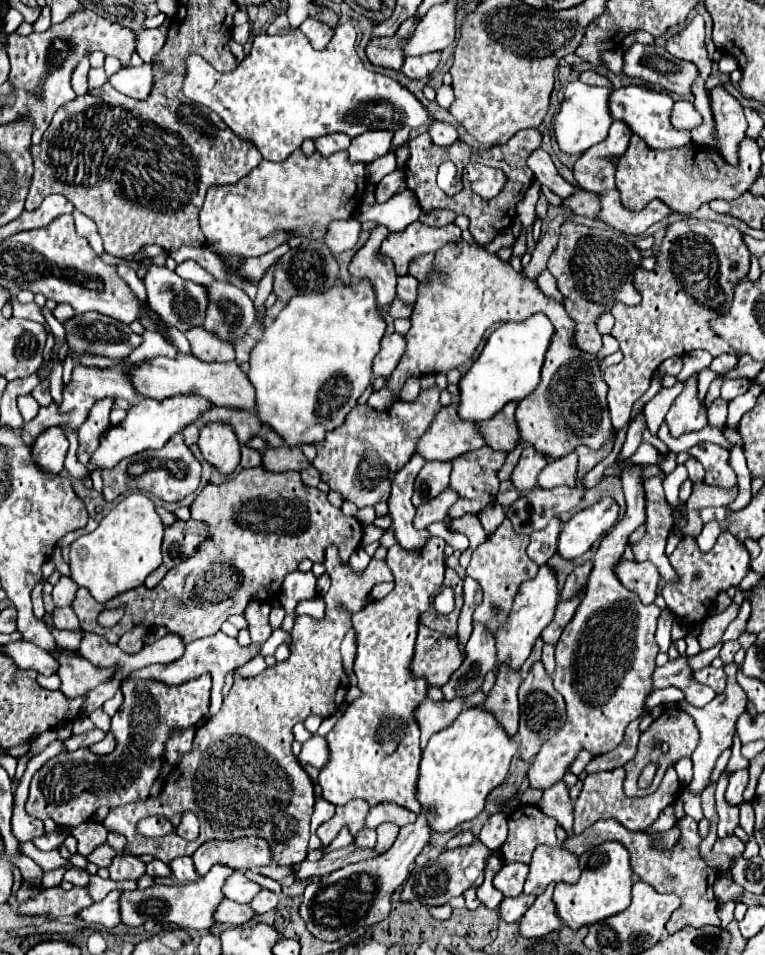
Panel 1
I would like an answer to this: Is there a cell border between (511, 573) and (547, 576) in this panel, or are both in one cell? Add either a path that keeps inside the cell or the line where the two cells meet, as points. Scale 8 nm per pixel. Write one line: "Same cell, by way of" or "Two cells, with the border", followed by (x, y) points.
Two cells, with the border (495, 635), (503, 625), (507, 624), (507, 617), (510, 616), (516, 594), (519, 592), (522, 582), (534, 578), (538, 573), (539, 567)

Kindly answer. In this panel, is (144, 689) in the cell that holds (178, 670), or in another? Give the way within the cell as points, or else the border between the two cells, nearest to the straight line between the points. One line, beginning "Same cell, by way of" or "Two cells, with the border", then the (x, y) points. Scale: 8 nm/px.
Two cells, with the border (128, 677), (142, 680), (159, 680), (172, 686), (179, 686), (184, 682), (188, 682), (188, 680), (195, 680), (206, 674)

